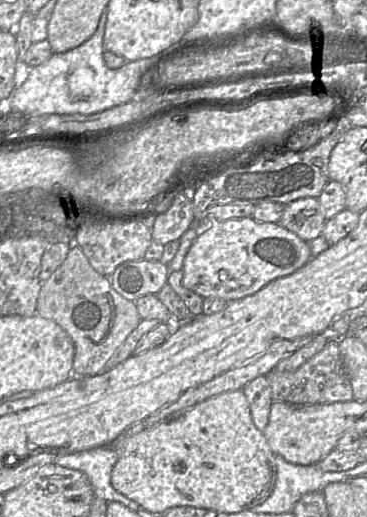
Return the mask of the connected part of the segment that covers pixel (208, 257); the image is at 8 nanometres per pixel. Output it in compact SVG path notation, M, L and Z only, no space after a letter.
M253 217L211 220L200 230L183 263L183 284L202 298L220 298L227 302L258 292L271 281L290 275L312 258L309 243L279 223L259 222Z

